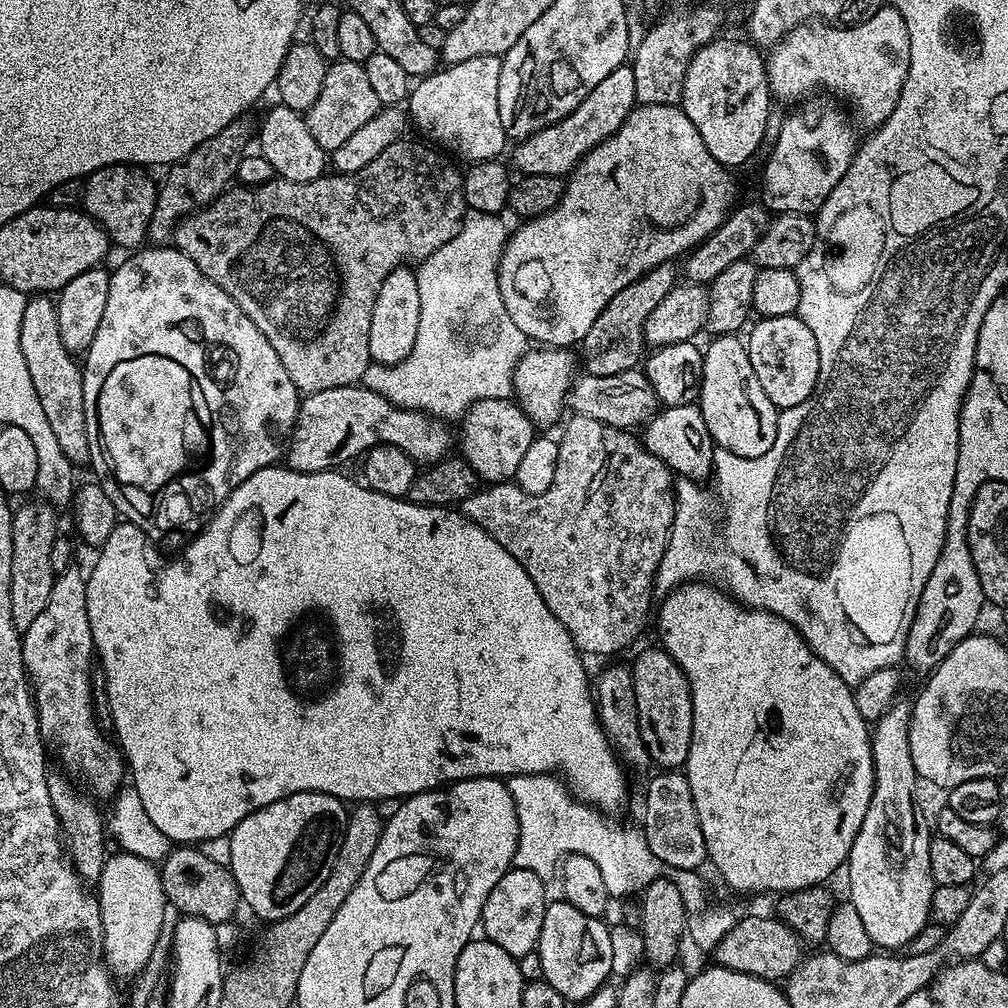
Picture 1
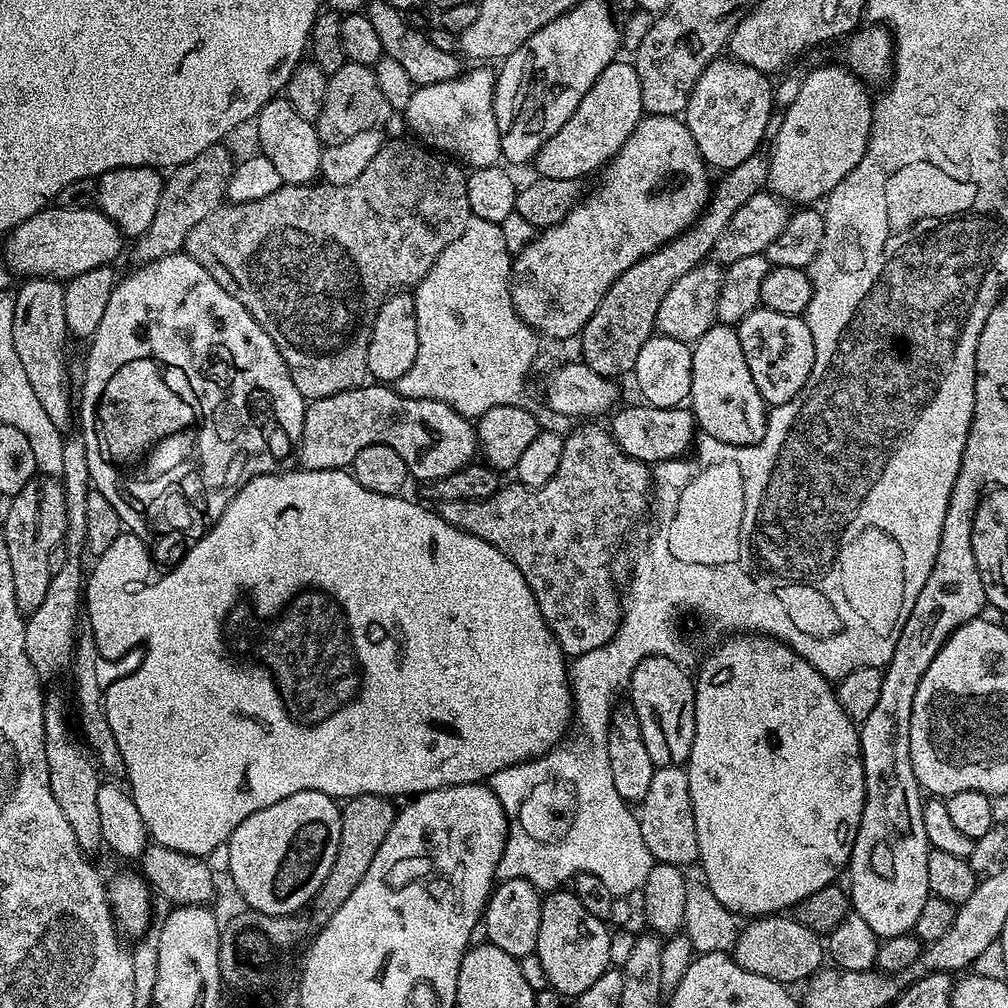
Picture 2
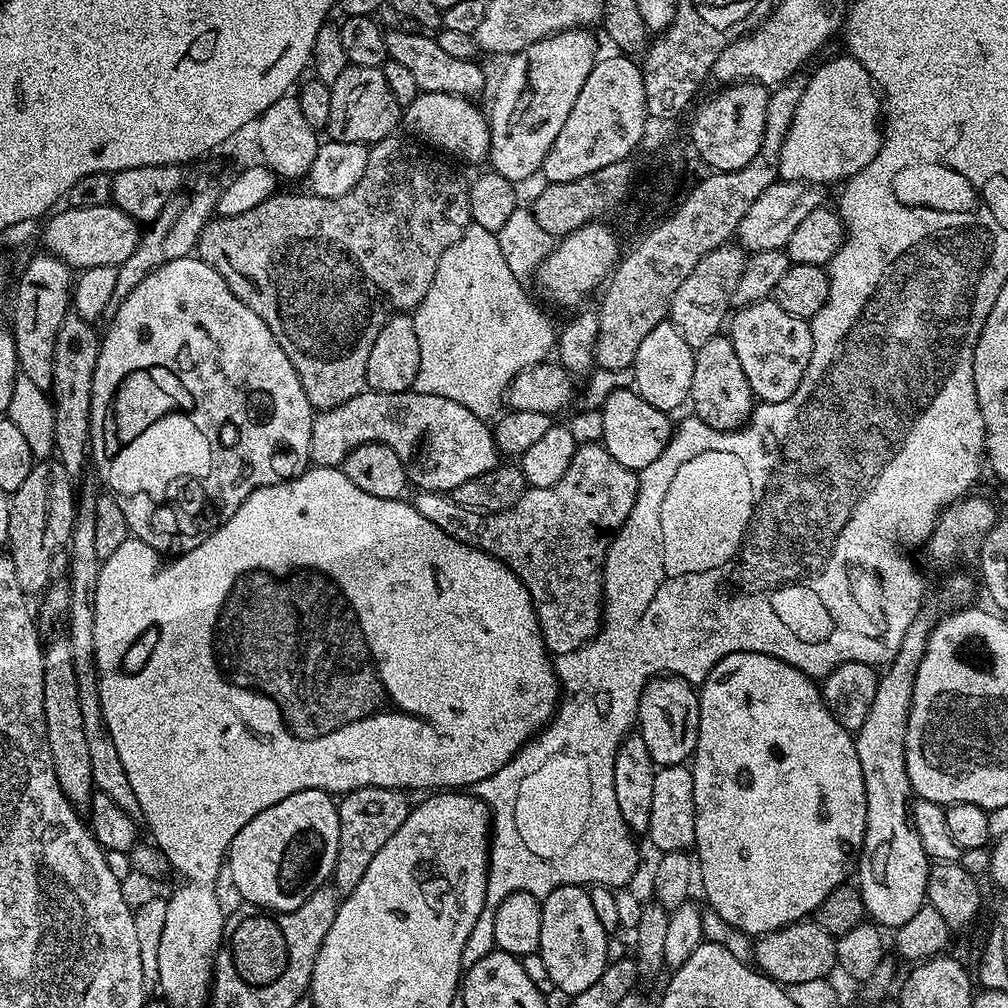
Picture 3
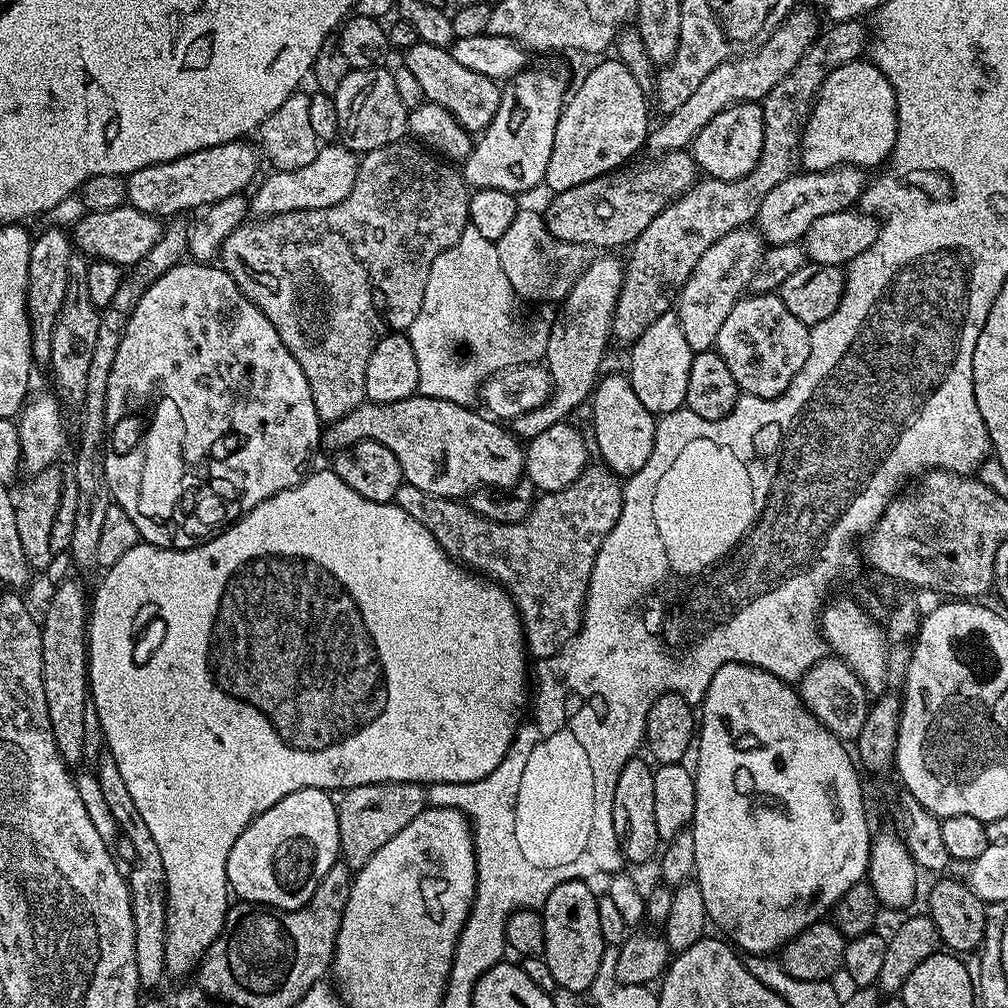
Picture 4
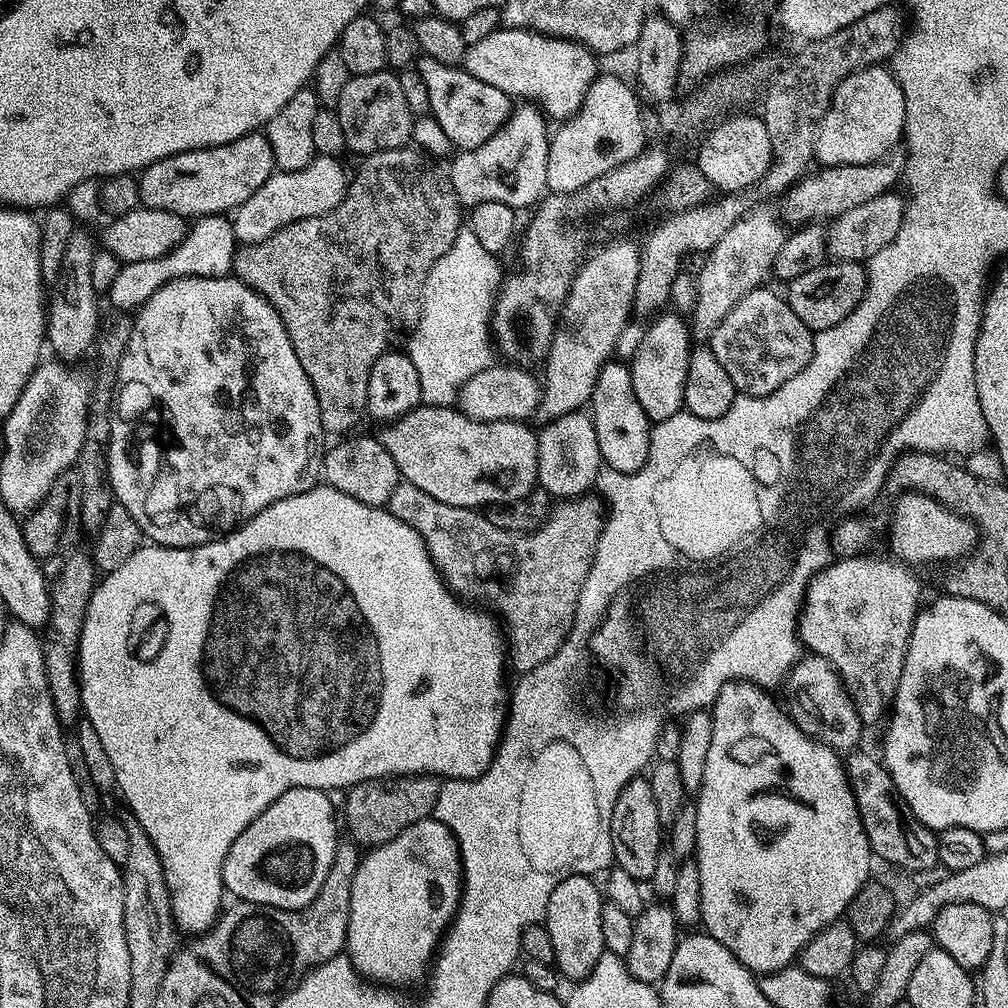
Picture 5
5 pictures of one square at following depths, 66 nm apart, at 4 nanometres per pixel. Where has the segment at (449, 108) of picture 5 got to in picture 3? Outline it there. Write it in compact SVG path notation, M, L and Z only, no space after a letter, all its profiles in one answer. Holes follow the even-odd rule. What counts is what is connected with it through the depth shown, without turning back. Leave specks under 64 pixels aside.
M399 30L385 31L384 41L388 51L388 59L399 62L410 70L414 82L418 82L421 92L437 92L438 94L454 94L476 98L484 88L484 72L476 65L475 59L463 60L453 58L450 54L442 51L438 46L435 35L425 34L423 31L402 32Z

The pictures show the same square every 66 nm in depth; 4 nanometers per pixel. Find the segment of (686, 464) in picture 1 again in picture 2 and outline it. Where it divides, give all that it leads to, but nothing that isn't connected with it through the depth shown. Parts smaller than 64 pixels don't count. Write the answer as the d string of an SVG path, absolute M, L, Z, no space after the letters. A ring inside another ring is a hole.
M639 402L633 408L620 406L611 413L610 431L618 446L626 455L640 460L649 466L661 460L675 460L683 457L684 452L693 447L698 436L696 417L687 407L654 408L647 403Z

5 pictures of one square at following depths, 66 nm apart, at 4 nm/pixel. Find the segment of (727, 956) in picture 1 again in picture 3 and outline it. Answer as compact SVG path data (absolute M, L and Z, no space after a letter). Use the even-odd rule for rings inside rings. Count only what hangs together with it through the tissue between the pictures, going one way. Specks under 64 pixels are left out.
M812 918L802 919L797 924L788 924L759 937L755 941L754 951L755 967L777 984L785 986L831 977L832 968L834 972L837 967L836 937L822 930L822 926L818 926Z

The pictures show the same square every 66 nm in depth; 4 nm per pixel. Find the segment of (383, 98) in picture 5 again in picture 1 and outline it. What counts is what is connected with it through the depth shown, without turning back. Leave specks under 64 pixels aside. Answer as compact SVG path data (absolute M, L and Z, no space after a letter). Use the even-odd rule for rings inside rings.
M337 58L328 65L326 78L322 86L322 94L318 94L318 102L310 106L306 113L308 129L314 134L314 142L322 146L325 153L332 153L354 130L359 130L374 118L374 114L380 111L382 105L378 94L374 94L370 78L366 74L363 64L353 60Z

